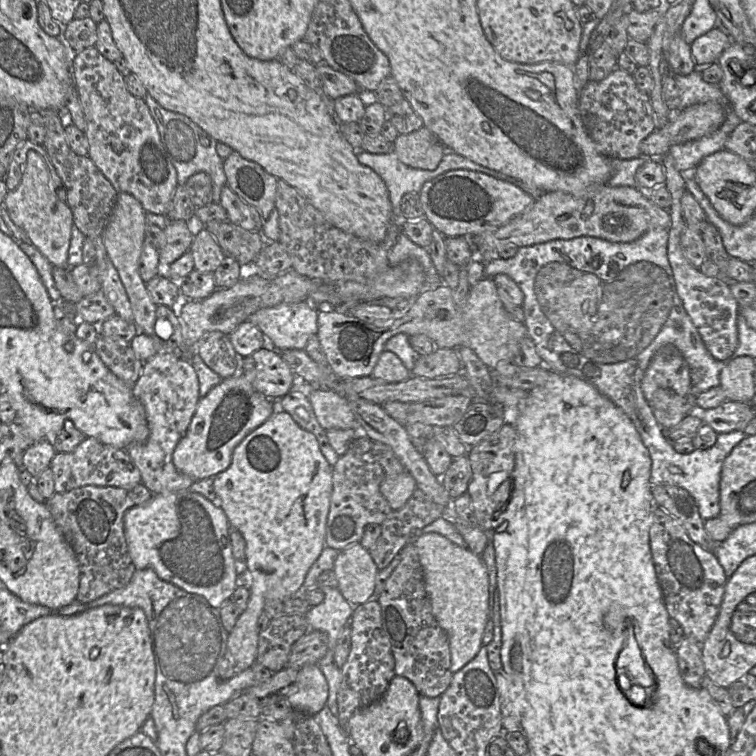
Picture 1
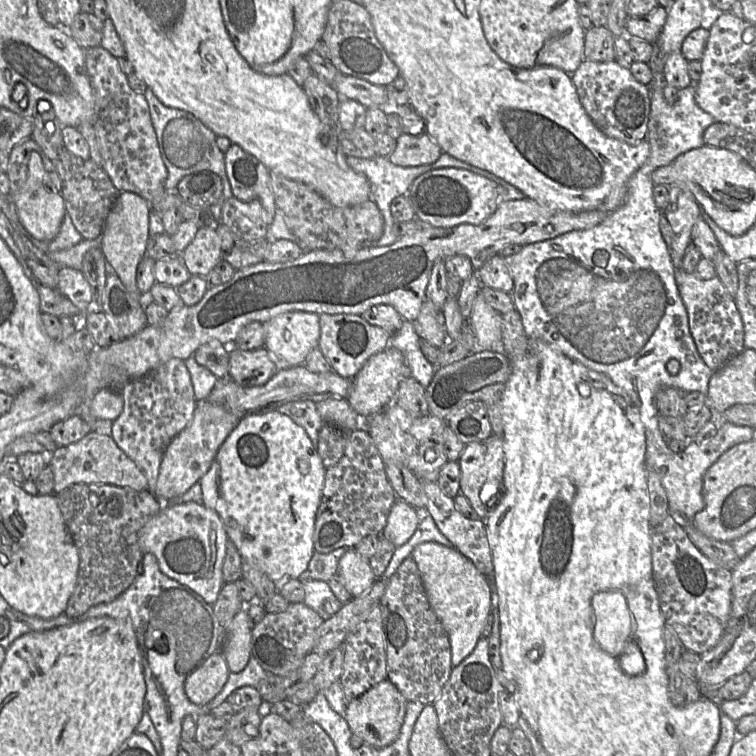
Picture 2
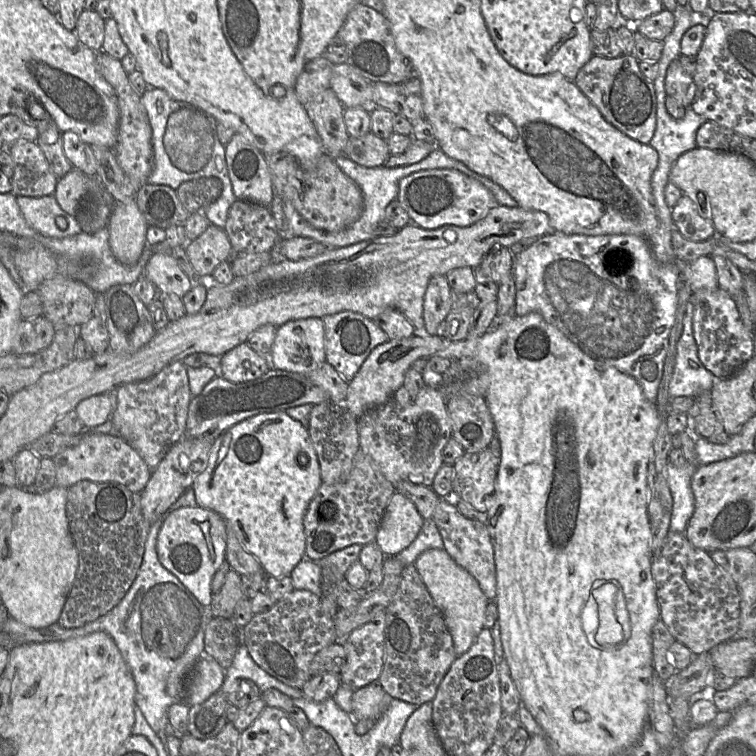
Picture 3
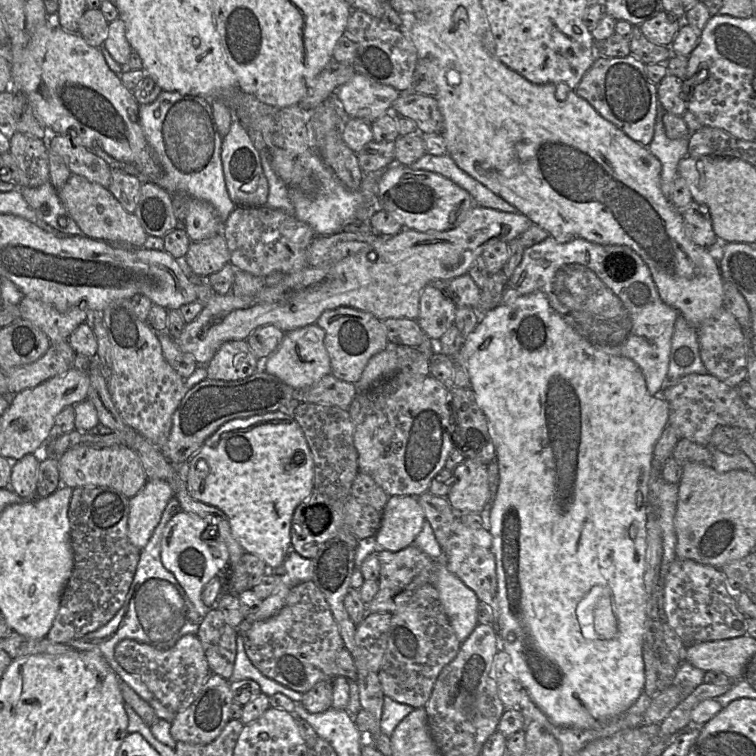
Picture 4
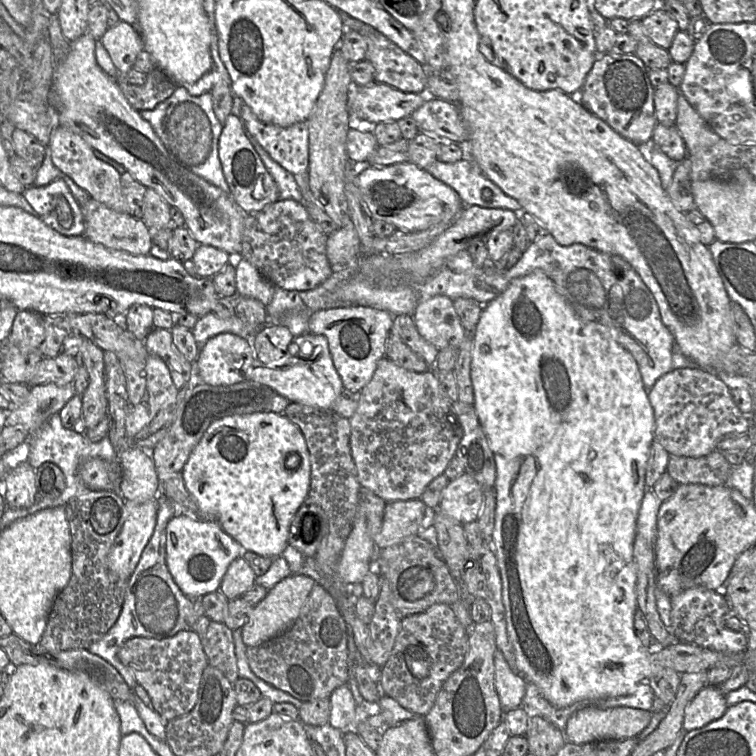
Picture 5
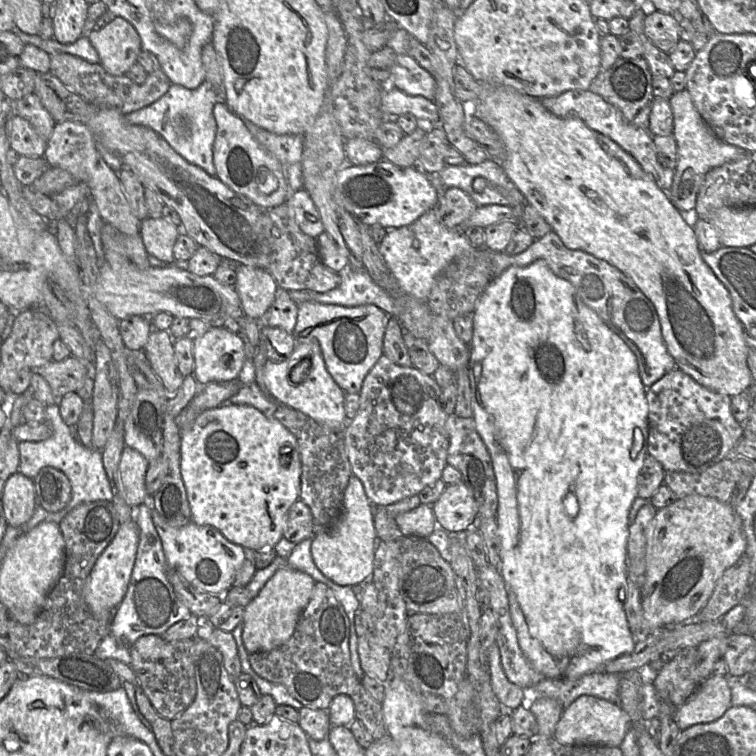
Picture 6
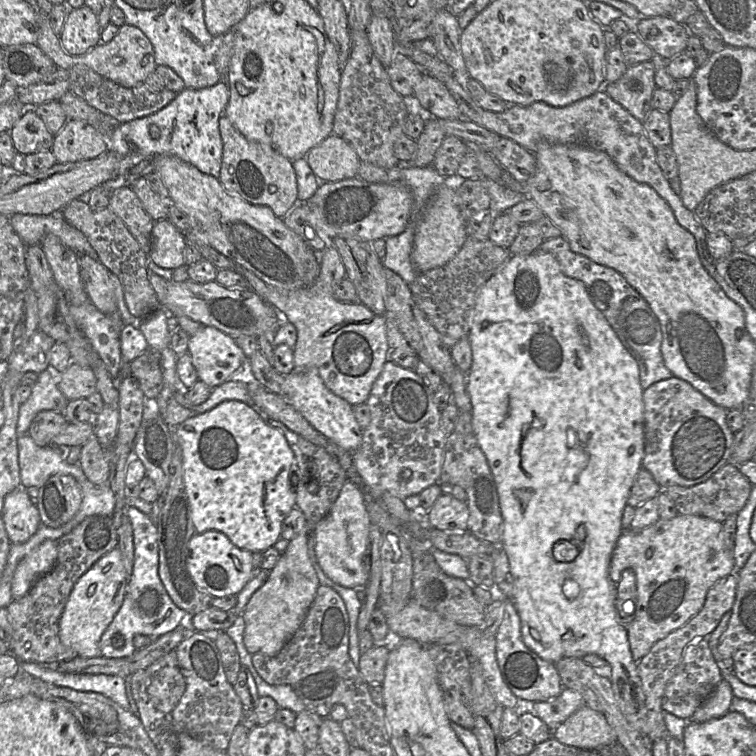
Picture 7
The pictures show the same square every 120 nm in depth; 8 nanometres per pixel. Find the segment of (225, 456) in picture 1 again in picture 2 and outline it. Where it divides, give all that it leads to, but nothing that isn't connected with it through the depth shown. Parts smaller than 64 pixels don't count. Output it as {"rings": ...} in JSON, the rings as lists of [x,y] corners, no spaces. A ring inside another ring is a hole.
{"rings":[[[208,399],[196,401],[194,416],[189,425],[176,436],[163,456],[159,477],[153,494],[160,501],[182,496],[210,469],[219,448],[235,429],[242,417],[228,412],[222,405]]]}

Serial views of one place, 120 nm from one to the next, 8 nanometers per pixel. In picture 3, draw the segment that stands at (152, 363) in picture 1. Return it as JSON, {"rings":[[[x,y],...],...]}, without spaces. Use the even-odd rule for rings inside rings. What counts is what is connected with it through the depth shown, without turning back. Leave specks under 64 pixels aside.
{"rings":[[[176,361],[147,380],[117,387],[113,396],[114,412],[110,420],[114,434],[136,451],[151,471],[155,470],[170,448],[185,437],[192,399],[186,366]]]}

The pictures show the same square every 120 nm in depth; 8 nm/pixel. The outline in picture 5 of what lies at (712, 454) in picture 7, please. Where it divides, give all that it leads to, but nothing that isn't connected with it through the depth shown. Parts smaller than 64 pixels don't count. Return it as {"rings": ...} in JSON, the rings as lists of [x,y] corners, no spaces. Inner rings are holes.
{"rings":[[[697,368],[672,369],[661,376],[648,391],[655,418],[654,441],[659,442],[670,455],[702,457],[717,448],[718,442],[729,433],[748,433],[750,420],[733,401],[730,388],[713,372]]]}

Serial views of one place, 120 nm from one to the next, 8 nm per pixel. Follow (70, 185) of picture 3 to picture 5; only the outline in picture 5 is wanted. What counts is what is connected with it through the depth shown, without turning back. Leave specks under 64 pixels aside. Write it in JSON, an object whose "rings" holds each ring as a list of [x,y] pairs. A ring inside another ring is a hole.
{"rings":[[[93,198],[82,210],[84,236],[93,243],[133,255],[150,254],[153,245],[151,231],[141,219],[129,213],[116,212]]]}

